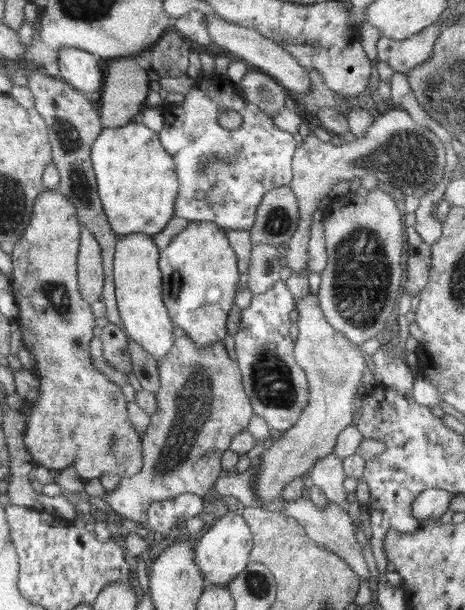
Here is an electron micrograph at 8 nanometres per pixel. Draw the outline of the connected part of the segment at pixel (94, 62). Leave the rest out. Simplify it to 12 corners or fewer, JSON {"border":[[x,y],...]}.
{"border":[[59,48],[57,77],[83,93],[99,90],[99,58]]}

